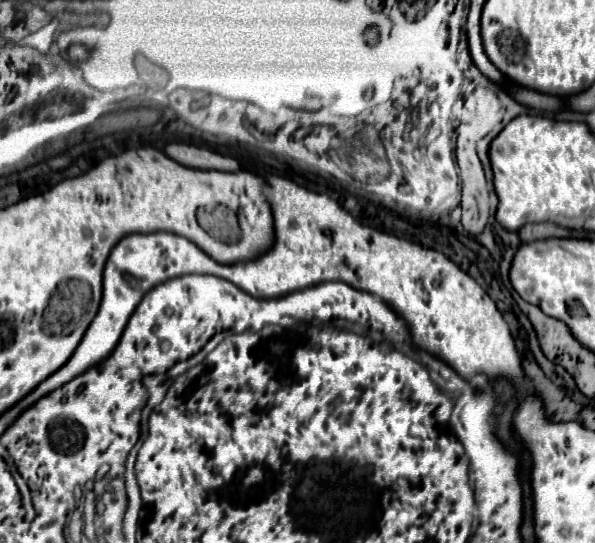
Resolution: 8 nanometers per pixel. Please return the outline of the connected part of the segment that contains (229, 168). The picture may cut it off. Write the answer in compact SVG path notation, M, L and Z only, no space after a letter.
M168 144L164 150L170 158L174 158L176 162L188 166L188 168L216 168L222 172L236 172L240 170L240 164L234 158L222 156L218 152L206 150L206 148L198 148L198 146L190 146L190 144Z

